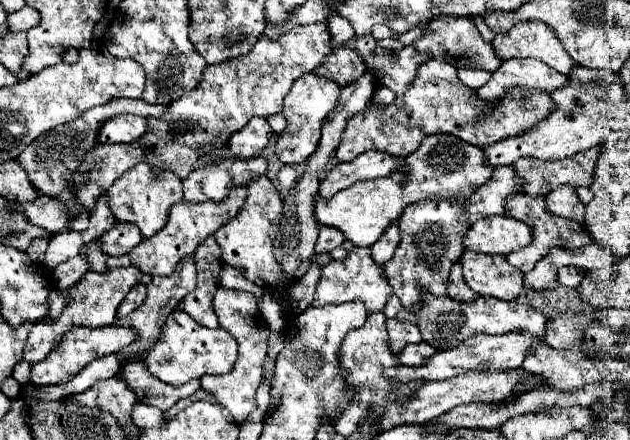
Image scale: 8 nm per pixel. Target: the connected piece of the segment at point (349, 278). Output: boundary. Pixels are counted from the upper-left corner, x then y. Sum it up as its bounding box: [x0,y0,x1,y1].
[312,249,392,313]

